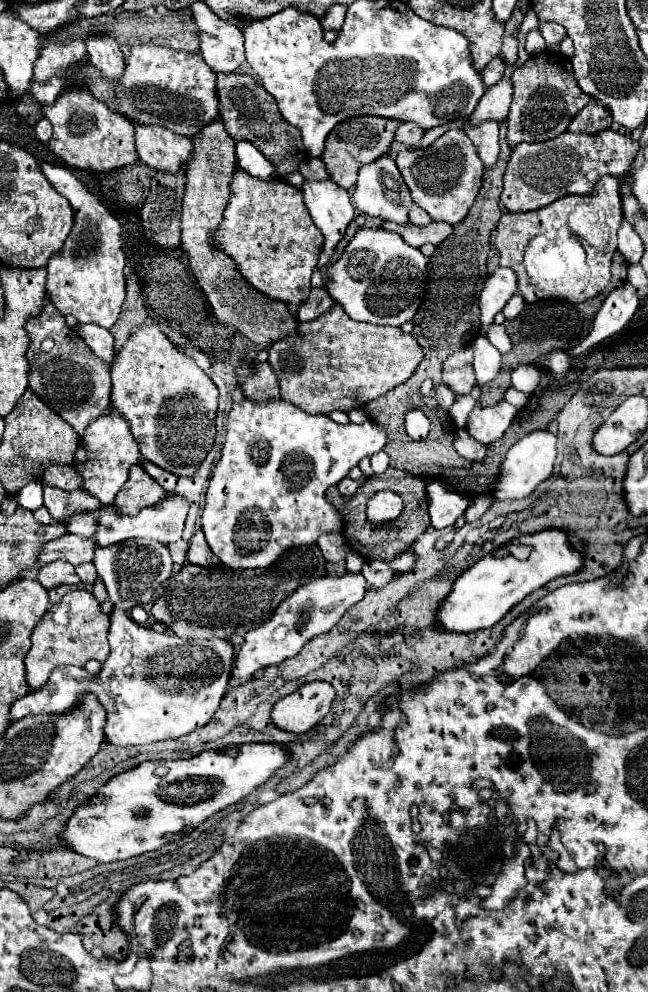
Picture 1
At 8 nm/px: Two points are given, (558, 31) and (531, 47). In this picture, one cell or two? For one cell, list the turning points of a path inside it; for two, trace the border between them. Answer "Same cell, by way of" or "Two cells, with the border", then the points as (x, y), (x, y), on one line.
Two cells, with the border (538, 29), (541, 33), (541, 36), (543, 36), (544, 41), (546, 42), (547, 48)

